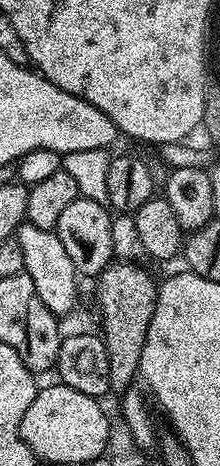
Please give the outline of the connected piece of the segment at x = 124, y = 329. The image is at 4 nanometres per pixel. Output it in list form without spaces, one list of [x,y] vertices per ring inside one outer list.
[[[113,262],[96,277],[97,308],[101,311],[100,335],[105,342],[109,363],[109,387],[114,393],[130,391],[129,379],[138,375],[143,354],[143,342],[147,338],[147,326],[151,326],[151,314],[155,314],[158,281],[151,273],[140,268],[137,262]]]

